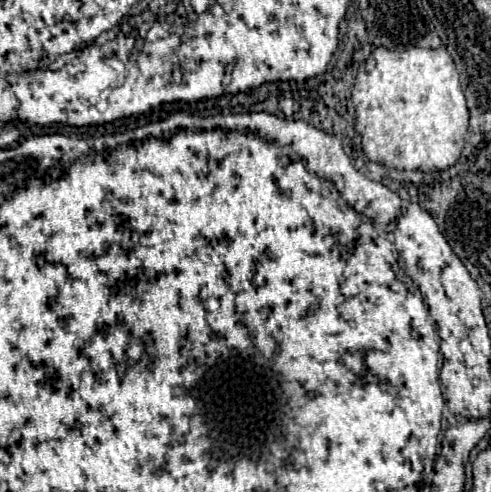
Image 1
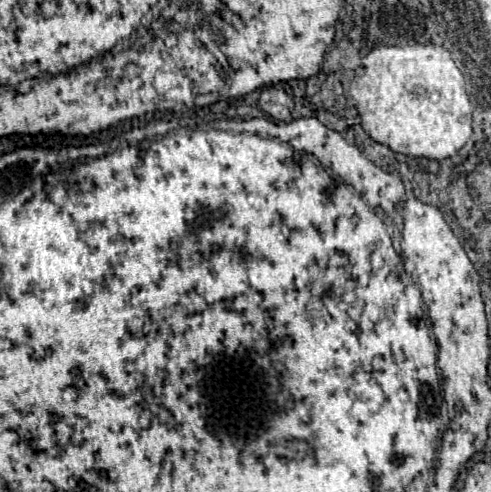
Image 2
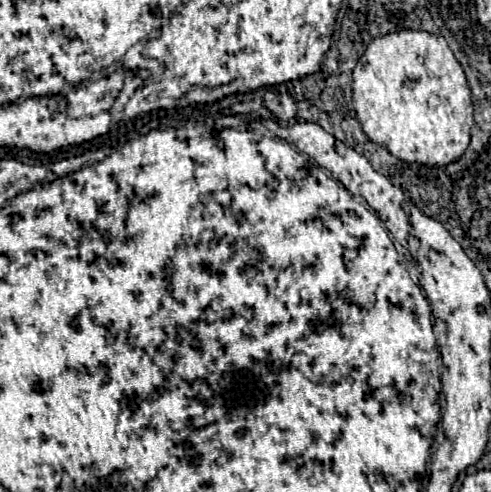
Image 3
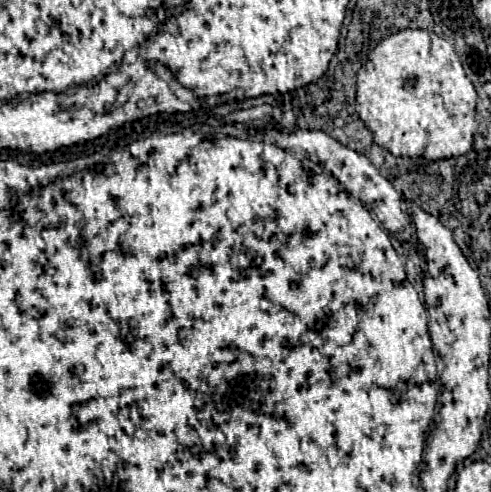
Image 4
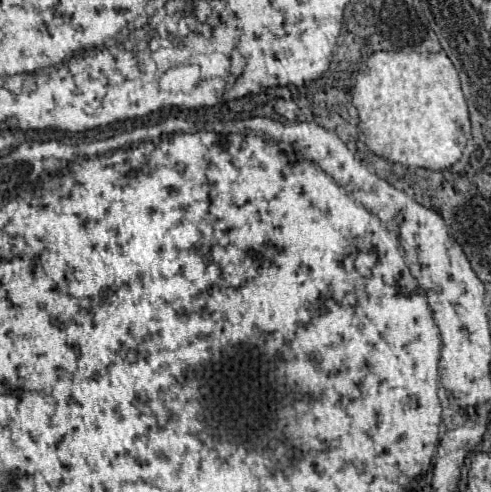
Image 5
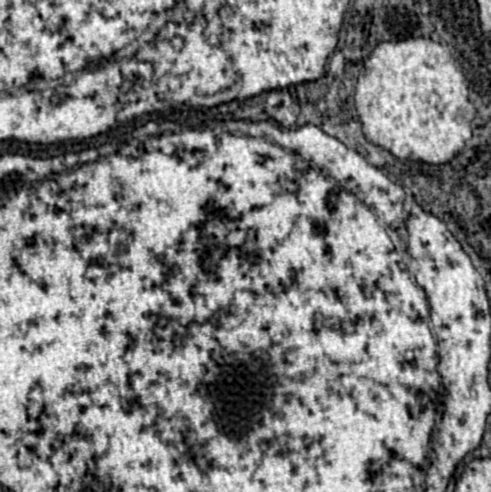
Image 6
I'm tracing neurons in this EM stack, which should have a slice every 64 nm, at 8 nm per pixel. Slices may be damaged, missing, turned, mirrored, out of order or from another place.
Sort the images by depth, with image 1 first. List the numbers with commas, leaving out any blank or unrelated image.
1, 5, 2, 6, 3, 4

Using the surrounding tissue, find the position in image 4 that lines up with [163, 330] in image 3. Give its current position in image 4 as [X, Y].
[161, 328]

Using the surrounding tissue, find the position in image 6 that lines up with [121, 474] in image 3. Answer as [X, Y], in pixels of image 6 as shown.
[120, 472]

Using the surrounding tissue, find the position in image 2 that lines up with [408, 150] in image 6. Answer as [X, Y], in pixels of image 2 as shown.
[408, 144]

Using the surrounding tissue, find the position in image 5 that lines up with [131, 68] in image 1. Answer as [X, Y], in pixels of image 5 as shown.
[130, 74]

